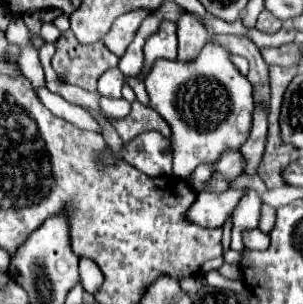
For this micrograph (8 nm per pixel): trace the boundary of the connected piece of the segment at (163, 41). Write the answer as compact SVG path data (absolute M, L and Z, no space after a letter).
M162 22L162 26L158 28L158 32L154 32L144 46L144 56L146 56L146 66L140 72L140 76L144 78L150 72L150 66L158 60L158 58L166 58L166 60L176 60L176 48L178 48L178 40L176 40L176 24L174 22Z

